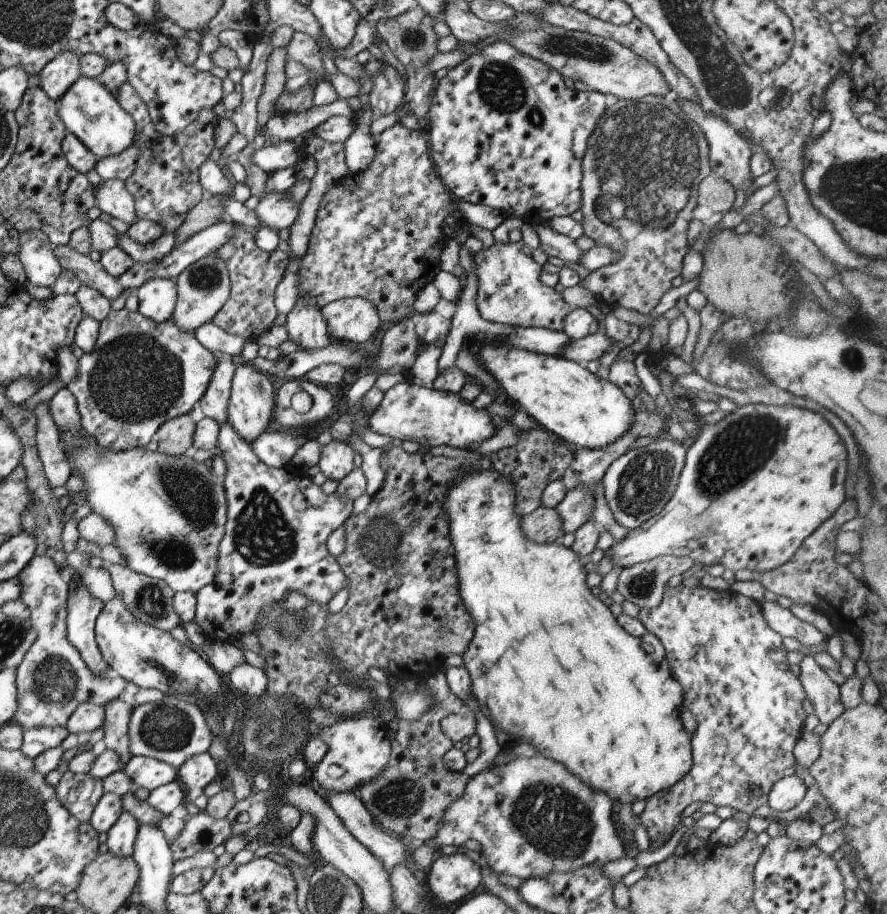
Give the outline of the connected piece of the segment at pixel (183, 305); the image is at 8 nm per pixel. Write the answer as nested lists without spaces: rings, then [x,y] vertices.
[[[214,254],[205,255],[184,268],[174,282],[176,303],[171,319],[184,333],[194,333],[199,327],[209,323],[213,315],[225,304],[230,291],[230,280],[224,262]]]

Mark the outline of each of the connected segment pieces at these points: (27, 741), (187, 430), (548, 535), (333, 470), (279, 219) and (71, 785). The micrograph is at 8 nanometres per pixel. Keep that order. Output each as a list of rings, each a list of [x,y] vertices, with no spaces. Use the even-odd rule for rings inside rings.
[[[33,727],[22,731],[20,751],[25,758],[33,760],[41,752],[59,746],[67,736],[66,727]]]
[[[188,413],[165,421],[155,433],[156,450],[174,457],[183,455],[183,452],[192,445],[193,431],[194,423]]]
[[[541,506],[520,517],[520,529],[527,540],[539,544],[559,542],[563,536],[555,509]]]
[[[328,436],[318,437],[324,441],[324,447],[317,463],[326,479],[338,483],[354,466],[354,451],[345,443],[337,442]]]
[[[267,192],[258,200],[255,209],[256,218],[265,226],[277,231],[287,229],[298,215],[298,206],[283,193]]]
[[[65,771],[54,786],[57,800],[78,821],[88,822],[95,803],[104,793],[102,779],[95,780],[89,773]]]

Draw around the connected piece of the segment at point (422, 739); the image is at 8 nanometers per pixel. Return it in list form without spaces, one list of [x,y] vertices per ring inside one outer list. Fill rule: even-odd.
[[[437,671],[429,676],[426,680],[426,685],[430,690],[430,697],[434,705],[417,720],[398,720],[397,730],[389,737],[390,755],[388,763],[372,780],[358,784],[355,790],[359,800],[374,820],[375,825],[383,832],[395,837],[398,836],[406,842],[409,840],[421,840],[423,844],[428,844],[428,842],[434,840],[434,836],[437,834],[438,823],[444,815],[444,810],[461,796],[464,785],[470,779],[463,771],[449,771],[445,769],[441,761],[443,754],[452,747],[452,740],[447,735],[444,735],[440,729],[440,719],[457,713],[457,710],[461,708],[462,702],[456,696],[453,696],[453,693],[449,690],[442,671]]]

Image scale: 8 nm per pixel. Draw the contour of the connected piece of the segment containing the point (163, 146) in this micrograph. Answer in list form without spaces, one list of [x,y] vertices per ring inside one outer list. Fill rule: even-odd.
[[[129,83],[121,84],[113,96],[134,120],[136,130],[133,143],[140,144],[139,162],[136,162],[131,176],[123,181],[127,192],[133,197],[136,218],[158,224],[163,233],[173,233],[185,220],[186,212],[200,201],[203,188],[198,179],[198,170],[213,150],[213,129],[217,124],[217,116],[212,109],[202,108],[188,127],[168,137],[153,128],[145,103]]]

